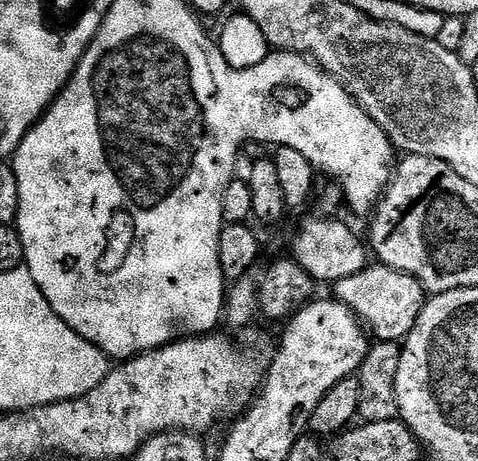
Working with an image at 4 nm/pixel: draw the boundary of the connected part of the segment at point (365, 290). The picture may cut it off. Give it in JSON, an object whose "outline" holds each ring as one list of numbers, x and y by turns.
{"outline":[[369,265,354,273,354,277,342,277,342,281,334,284,334,295,353,311,369,332,376,331,375,338,381,343,407,339,426,302,424,286,415,277,383,265]]}

